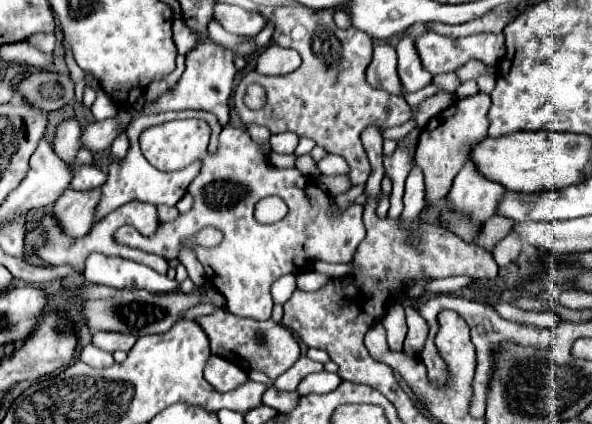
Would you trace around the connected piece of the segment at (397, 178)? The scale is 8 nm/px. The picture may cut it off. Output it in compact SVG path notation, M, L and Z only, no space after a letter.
M396 149L392 157L384 157L386 175L392 179L392 195L390 195L390 219L398 219L402 213L402 195L404 195L404 181L412 169L412 153Z

